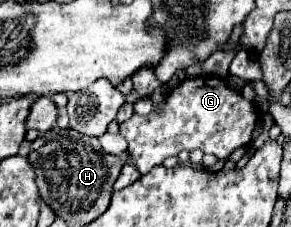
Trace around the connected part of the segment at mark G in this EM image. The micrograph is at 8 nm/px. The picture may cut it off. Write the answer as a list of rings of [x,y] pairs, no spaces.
[[[201,76],[181,82],[167,98],[163,110],[153,110],[149,116],[133,114],[121,124],[121,136],[129,142],[129,154],[141,174],[147,174],[153,166],[159,166],[165,158],[177,156],[181,150],[201,148],[205,154],[213,154],[217,160],[227,160],[237,148],[251,144],[253,130],[261,112],[251,100],[245,100],[241,92],[227,86],[223,78]]]

